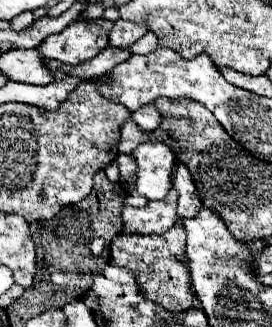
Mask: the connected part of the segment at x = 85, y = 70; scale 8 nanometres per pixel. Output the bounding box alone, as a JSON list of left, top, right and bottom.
[46,47,130,81]

